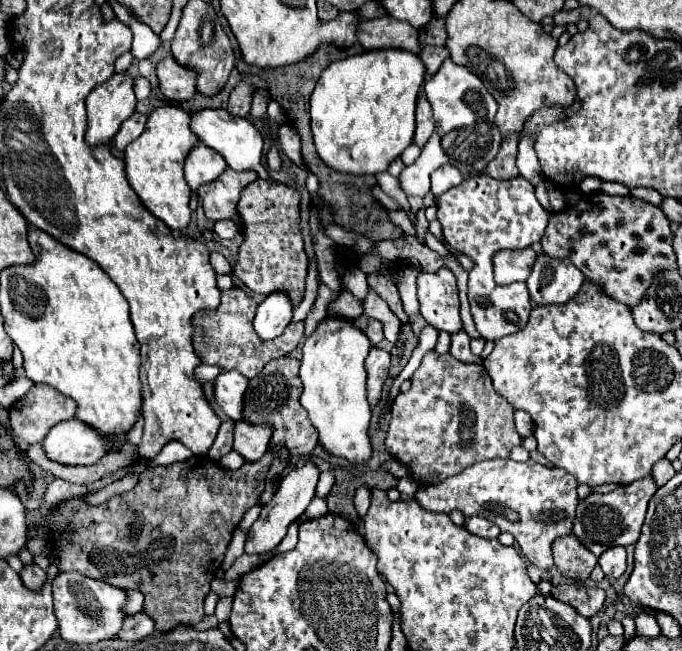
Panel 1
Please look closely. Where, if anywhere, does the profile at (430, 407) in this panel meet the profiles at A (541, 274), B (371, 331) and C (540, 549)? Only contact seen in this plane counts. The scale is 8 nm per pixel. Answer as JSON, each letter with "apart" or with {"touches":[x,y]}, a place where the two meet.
{"A":"apart","B":"apart","C":{"touches":[463,470]}}

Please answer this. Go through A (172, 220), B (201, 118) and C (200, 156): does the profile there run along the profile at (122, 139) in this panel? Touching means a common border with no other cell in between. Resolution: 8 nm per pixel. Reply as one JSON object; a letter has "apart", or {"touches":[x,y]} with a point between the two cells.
{"A":{"touches":[137,136]},"B":"apart","C":"apart"}

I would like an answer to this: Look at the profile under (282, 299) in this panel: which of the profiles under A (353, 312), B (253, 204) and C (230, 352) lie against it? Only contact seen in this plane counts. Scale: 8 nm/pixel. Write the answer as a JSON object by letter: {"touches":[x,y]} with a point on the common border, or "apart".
{"A":"apart","B":{"touches":[284,292]},"C":{"touches":[258,334]}}

